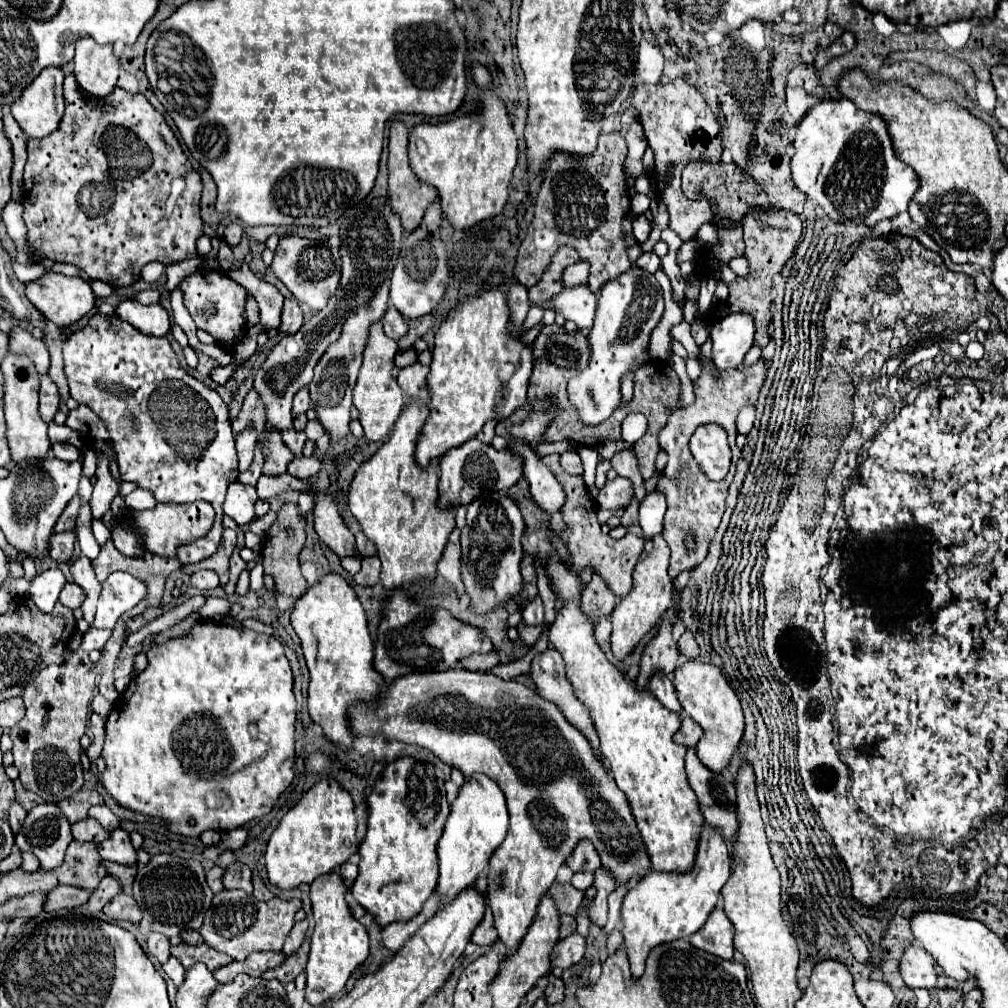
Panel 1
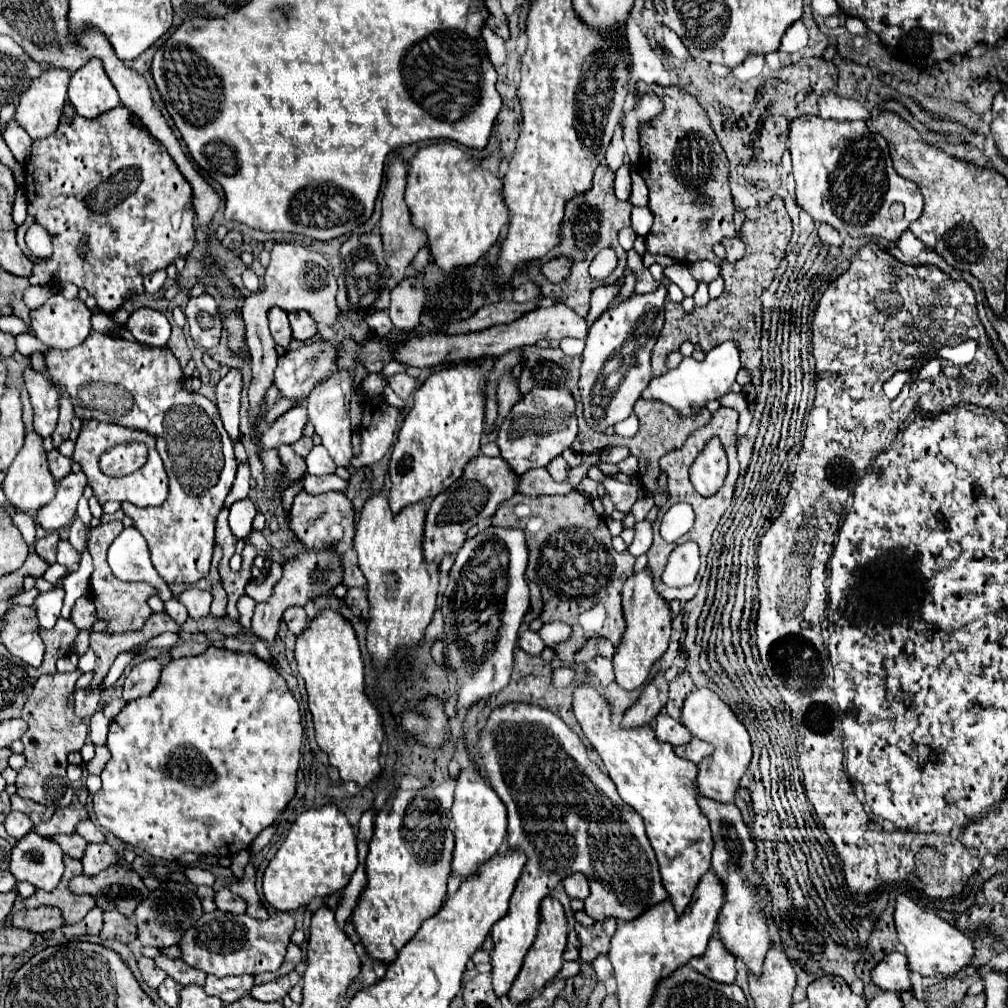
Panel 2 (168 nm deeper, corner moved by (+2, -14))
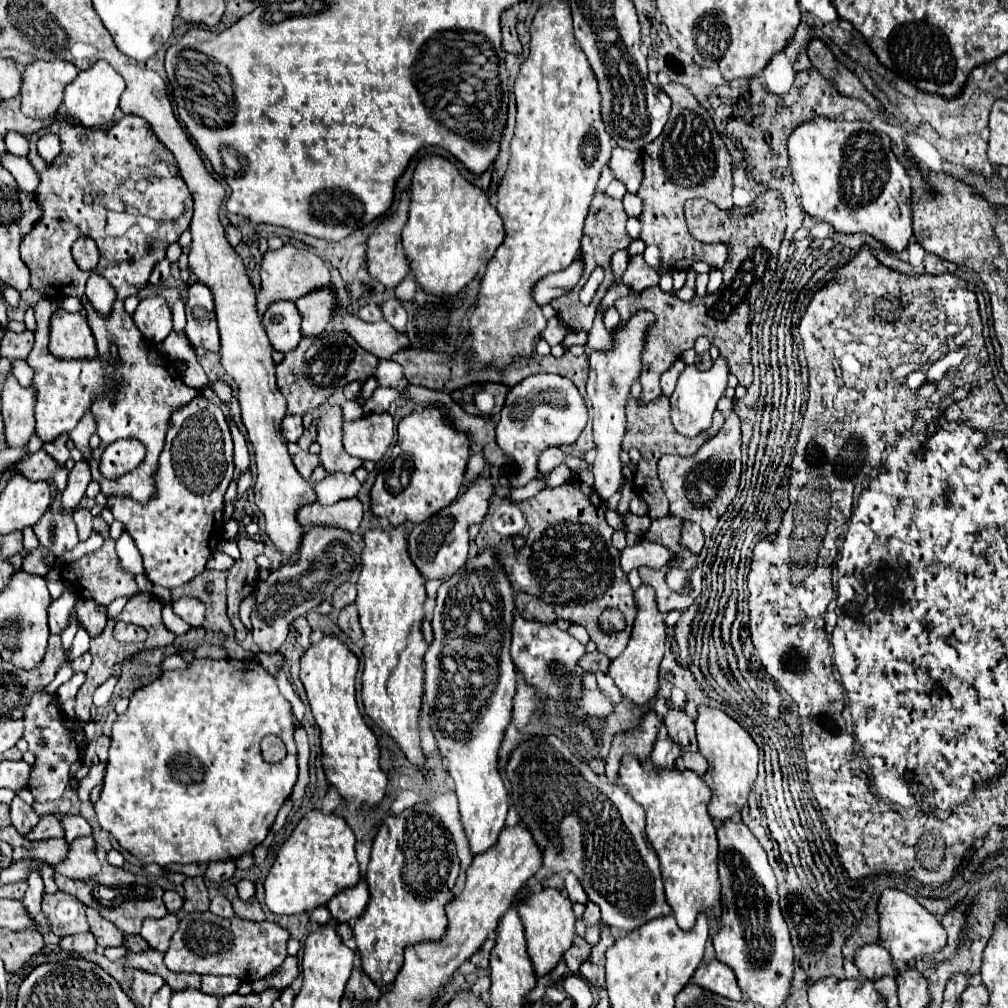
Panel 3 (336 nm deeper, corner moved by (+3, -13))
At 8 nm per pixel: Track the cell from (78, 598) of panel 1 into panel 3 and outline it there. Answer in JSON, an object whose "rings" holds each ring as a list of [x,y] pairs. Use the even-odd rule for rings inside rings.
{"rings":[[[79,598],[75,604],[75,612],[79,616],[79,622],[85,626],[91,638],[99,636],[107,622],[107,606],[97,604],[95,600],[83,600]]]}

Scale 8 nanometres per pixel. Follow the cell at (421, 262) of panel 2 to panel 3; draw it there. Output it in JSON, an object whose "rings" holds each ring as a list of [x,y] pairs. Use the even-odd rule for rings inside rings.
{"rings":[[[411,274],[395,288],[395,296],[399,298],[399,300],[411,300],[413,296],[415,296],[415,290],[417,290],[417,286],[415,286],[415,280],[411,278]]]}

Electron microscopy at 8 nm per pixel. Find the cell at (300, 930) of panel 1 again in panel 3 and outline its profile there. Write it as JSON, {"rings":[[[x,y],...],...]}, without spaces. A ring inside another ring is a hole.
{"rings":[[[287,956],[285,962],[267,978],[263,978],[263,990],[285,990],[291,986],[291,982],[299,976],[299,964],[297,964],[297,958],[295,956]]]}

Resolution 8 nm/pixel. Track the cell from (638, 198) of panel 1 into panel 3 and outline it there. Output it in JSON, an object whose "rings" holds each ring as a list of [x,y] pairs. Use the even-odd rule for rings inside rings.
{"rings":[[[619,250],[619,252],[613,254],[613,258],[611,258],[611,268],[613,268],[613,274],[615,274],[615,282],[613,284],[621,284],[621,278],[623,278],[623,272],[627,268],[627,262],[629,262],[627,250]]]}

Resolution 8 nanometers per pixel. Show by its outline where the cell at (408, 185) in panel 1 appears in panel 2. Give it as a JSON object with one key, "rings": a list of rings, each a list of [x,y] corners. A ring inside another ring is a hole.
{"rings":[[[394,157],[386,171],[386,189],[382,195],[382,219],[378,229],[384,239],[384,249],[388,251],[388,269],[396,283],[406,275],[406,269],[420,251],[420,247],[426,245],[426,233],[412,223],[410,209],[404,203],[404,189],[406,189],[406,163],[402,157]]]}

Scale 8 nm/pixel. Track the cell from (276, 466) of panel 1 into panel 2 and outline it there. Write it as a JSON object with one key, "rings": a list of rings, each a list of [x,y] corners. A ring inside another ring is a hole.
{"rings":[[[284,445],[278,449],[278,457],[280,457],[280,463],[284,465],[284,473],[282,473],[282,479],[288,479],[288,481],[296,481],[300,479],[304,473],[306,473],[306,463],[302,457],[298,457],[292,447]]]}

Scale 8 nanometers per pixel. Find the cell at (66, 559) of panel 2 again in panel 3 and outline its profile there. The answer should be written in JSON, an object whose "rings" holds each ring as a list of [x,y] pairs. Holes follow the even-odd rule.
{"rings":[[[57,506],[47,510],[47,514],[33,526],[33,530],[39,538],[39,544],[49,548],[57,558],[61,558],[65,550],[75,548],[79,542],[73,514],[63,512]]]}

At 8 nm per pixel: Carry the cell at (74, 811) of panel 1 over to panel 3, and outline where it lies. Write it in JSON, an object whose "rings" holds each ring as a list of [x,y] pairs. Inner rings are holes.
{"rings":[[[53,814],[41,816],[39,824],[29,834],[25,834],[27,840],[49,840],[49,838],[59,838],[59,836],[63,836],[63,828],[59,826],[59,818]]]}

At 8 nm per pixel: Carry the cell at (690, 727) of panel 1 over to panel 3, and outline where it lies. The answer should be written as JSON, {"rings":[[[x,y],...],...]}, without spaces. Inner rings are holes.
{"rings":[[[685,752],[685,754],[681,754],[681,756],[677,758],[675,768],[677,768],[679,772],[691,770],[691,772],[695,772],[695,774],[699,774],[699,776],[703,778],[705,772],[707,772],[707,760],[705,760],[699,752]]]}

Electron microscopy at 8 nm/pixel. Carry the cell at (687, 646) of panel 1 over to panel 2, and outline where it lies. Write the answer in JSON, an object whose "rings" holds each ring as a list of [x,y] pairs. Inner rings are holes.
{"rings":[[[680,671],[672,683],[670,683],[670,699],[666,703],[666,713],[674,719],[680,721],[680,707],[682,707],[682,701],[684,701],[684,695],[688,695],[688,691],[694,689],[694,683],[692,683],[692,677],[688,671]]]}

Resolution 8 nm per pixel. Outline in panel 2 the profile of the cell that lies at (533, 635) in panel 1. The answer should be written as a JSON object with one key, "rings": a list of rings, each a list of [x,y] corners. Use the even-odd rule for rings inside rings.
{"rings":[[[572,491],[570,495],[538,495],[524,497],[516,495],[516,499],[506,501],[492,517],[492,525],[518,527],[526,531],[528,547],[530,547],[530,563],[526,577],[534,583],[540,583],[544,609],[542,619],[562,621],[572,627],[572,635],[566,643],[558,643],[550,647],[558,659],[572,663],[572,655],[582,647],[590,637],[606,637],[614,645],[620,643],[620,635],[624,633],[622,619],[622,585],[634,573],[634,555],[616,553],[610,545],[610,531],[606,523],[596,515],[590,505],[590,499]],[[518,503],[526,503],[532,511],[530,517],[516,517],[514,507]],[[540,517],[542,527],[534,529],[532,519]]]}

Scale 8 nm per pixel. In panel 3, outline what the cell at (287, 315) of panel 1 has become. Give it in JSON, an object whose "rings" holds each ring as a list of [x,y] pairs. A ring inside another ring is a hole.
{"rings":[[[323,288],[301,296],[295,304],[301,314],[301,334],[319,336],[333,318],[335,306],[339,306],[339,298],[333,288]]]}

